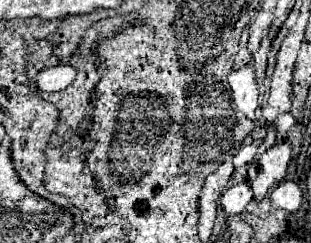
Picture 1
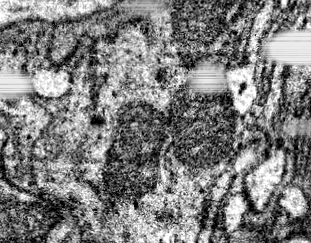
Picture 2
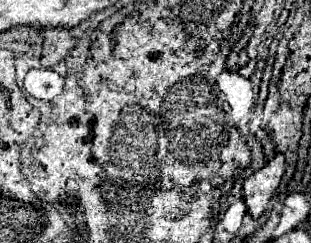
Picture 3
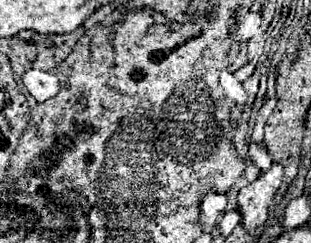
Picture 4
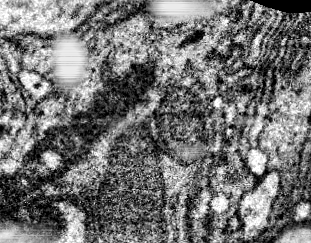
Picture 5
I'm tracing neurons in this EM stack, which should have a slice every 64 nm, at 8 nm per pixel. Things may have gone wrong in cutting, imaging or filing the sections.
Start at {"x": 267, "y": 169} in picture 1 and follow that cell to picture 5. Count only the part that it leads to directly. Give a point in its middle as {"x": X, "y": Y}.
{"x": 254, "y": 211}

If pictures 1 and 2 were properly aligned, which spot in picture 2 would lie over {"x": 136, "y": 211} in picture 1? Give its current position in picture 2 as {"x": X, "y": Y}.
{"x": 138, "y": 214}

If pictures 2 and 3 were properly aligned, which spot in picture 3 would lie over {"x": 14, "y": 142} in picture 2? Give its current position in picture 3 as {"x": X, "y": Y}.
{"x": 14, "y": 141}

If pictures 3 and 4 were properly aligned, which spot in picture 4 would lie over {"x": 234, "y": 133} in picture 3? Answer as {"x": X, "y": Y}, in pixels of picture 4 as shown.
{"x": 235, "y": 133}

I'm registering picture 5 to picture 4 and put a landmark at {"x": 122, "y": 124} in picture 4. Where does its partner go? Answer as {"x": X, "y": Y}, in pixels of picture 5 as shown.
{"x": 122, "y": 125}

